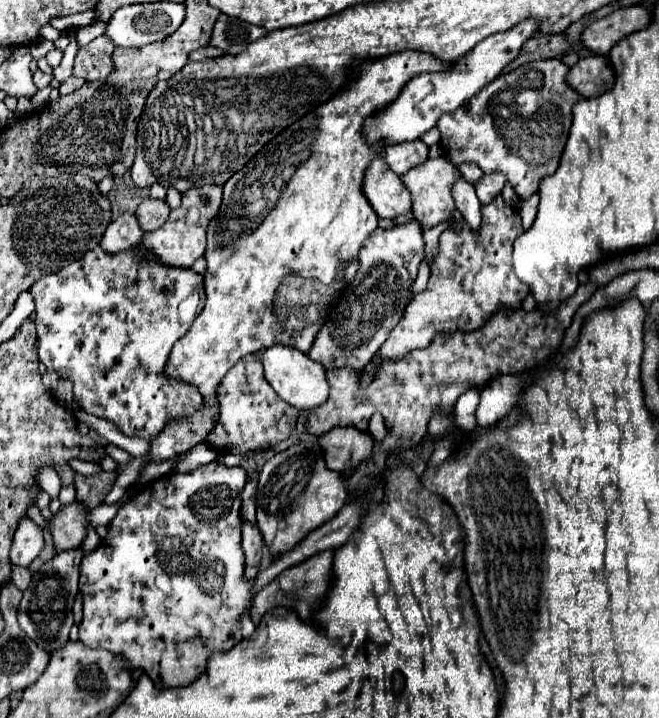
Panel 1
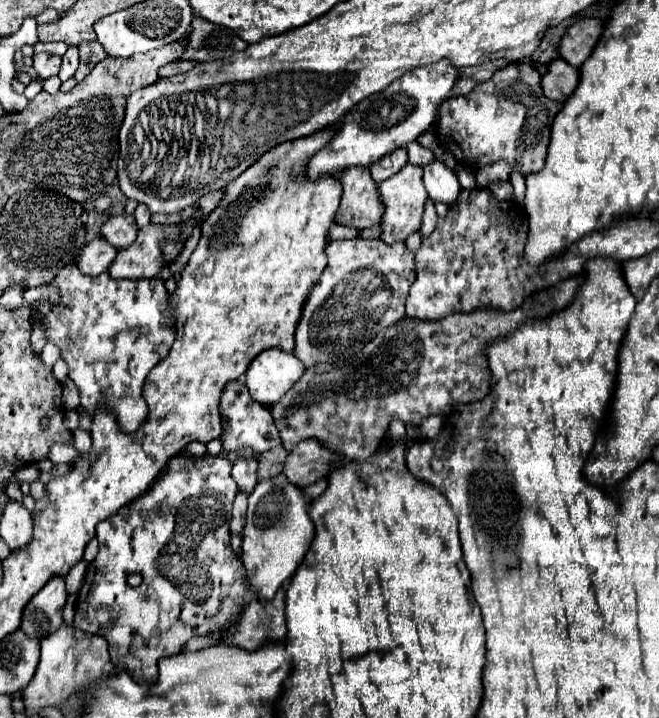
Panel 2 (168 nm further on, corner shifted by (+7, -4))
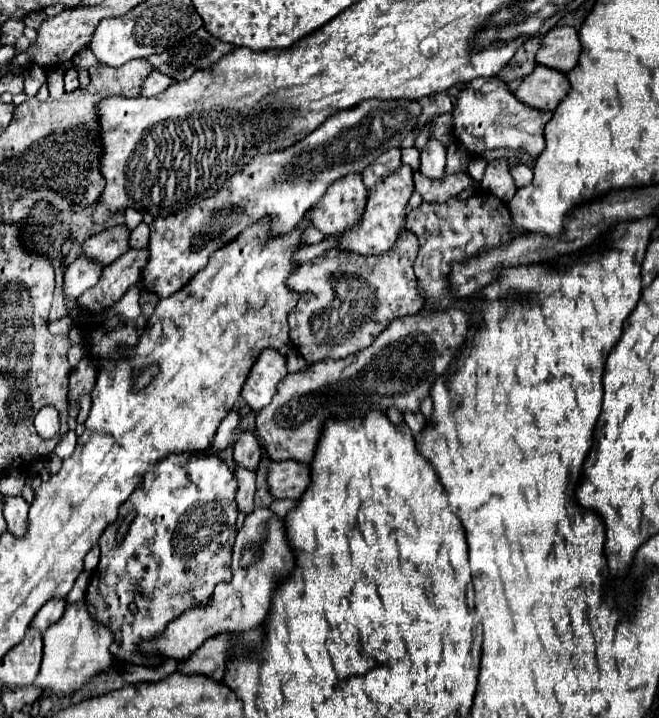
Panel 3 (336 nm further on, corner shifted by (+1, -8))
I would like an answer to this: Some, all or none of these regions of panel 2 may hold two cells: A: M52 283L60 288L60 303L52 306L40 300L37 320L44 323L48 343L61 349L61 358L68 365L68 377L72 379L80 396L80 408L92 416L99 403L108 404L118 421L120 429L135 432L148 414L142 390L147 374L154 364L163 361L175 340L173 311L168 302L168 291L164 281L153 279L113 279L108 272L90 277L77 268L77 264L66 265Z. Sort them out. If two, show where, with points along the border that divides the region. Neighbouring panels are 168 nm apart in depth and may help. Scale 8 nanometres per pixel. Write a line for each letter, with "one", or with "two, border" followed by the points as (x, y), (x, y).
A: one

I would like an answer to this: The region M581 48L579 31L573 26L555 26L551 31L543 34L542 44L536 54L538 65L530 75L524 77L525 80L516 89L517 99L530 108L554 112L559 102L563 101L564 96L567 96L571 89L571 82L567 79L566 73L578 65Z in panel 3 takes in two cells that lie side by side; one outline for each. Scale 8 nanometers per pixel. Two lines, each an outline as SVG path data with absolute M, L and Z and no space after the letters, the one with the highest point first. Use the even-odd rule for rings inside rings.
M555 26L542 35L542 44L536 54L537 64L545 65L562 73L569 73L578 65L581 54L579 31L573 26Z
M541 64L524 78L515 94L530 108L554 112L571 89L571 82L565 73Z

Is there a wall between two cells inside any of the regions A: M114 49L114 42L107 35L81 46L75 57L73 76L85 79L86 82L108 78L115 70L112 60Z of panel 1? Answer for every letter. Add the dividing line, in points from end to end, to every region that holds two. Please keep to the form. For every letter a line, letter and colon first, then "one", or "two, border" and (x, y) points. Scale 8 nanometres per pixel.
A: one

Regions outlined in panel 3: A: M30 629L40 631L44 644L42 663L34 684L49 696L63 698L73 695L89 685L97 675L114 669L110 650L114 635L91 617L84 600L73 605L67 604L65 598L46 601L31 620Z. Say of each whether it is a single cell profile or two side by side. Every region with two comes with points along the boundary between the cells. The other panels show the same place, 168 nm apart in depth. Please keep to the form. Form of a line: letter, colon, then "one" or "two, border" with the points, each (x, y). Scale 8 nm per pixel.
A: two, border (67, 604), (63, 614), (41, 633)

